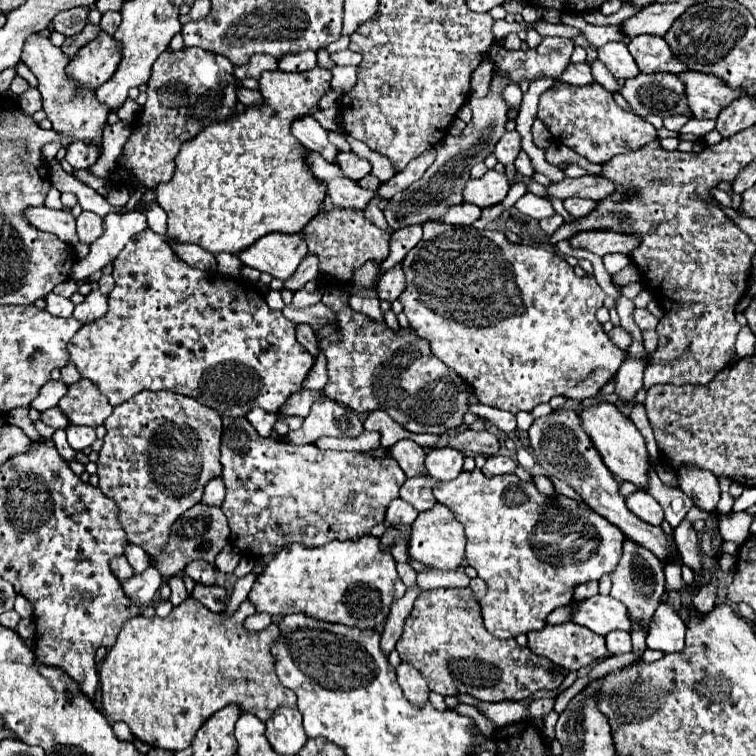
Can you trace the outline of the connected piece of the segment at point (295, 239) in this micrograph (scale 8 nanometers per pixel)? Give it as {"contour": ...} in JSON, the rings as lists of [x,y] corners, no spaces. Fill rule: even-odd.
{"contour":[[[273,232],[255,242],[253,246],[249,246],[249,250],[243,250],[239,258],[247,266],[253,266],[285,282],[285,278],[291,278],[297,272],[305,254],[307,240],[303,232],[297,234]]]}

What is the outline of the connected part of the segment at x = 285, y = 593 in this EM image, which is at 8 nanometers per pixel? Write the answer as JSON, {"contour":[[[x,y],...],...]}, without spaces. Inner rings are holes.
{"contour":[[[363,536],[359,540],[333,540],[319,548],[289,546],[257,576],[247,600],[257,612],[271,616],[305,614],[331,624],[349,628],[379,628],[389,616],[391,604],[405,594],[405,584],[395,572],[395,560],[379,550],[379,538]]]}

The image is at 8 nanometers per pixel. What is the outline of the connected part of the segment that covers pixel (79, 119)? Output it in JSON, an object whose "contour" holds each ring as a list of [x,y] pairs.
{"contour":[[[29,36],[29,40],[25,42],[25,48],[23,48],[23,58],[21,58],[29,68],[31,72],[37,76],[39,80],[39,92],[41,92],[41,98],[43,98],[43,110],[47,114],[47,118],[53,122],[53,130],[57,130],[63,140],[61,142],[53,142],[53,144],[45,144],[41,154],[43,158],[49,162],[55,158],[53,150],[57,146],[57,150],[61,146],[67,146],[75,140],[93,140],[97,144],[101,144],[101,132],[103,132],[103,126],[107,122],[107,114],[109,114],[109,108],[107,106],[101,106],[101,102],[97,102],[95,94],[85,94],[85,98],[73,98],[71,90],[69,90],[69,82],[65,82],[65,66],[67,66],[67,56],[55,48],[51,44],[49,38],[39,38],[39,36]]]}

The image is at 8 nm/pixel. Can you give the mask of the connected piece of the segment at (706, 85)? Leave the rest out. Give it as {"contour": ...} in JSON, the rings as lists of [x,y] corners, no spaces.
{"contour":[[[691,70],[677,76],[685,84],[687,104],[695,118],[717,118],[717,114],[737,96],[717,76]]]}

